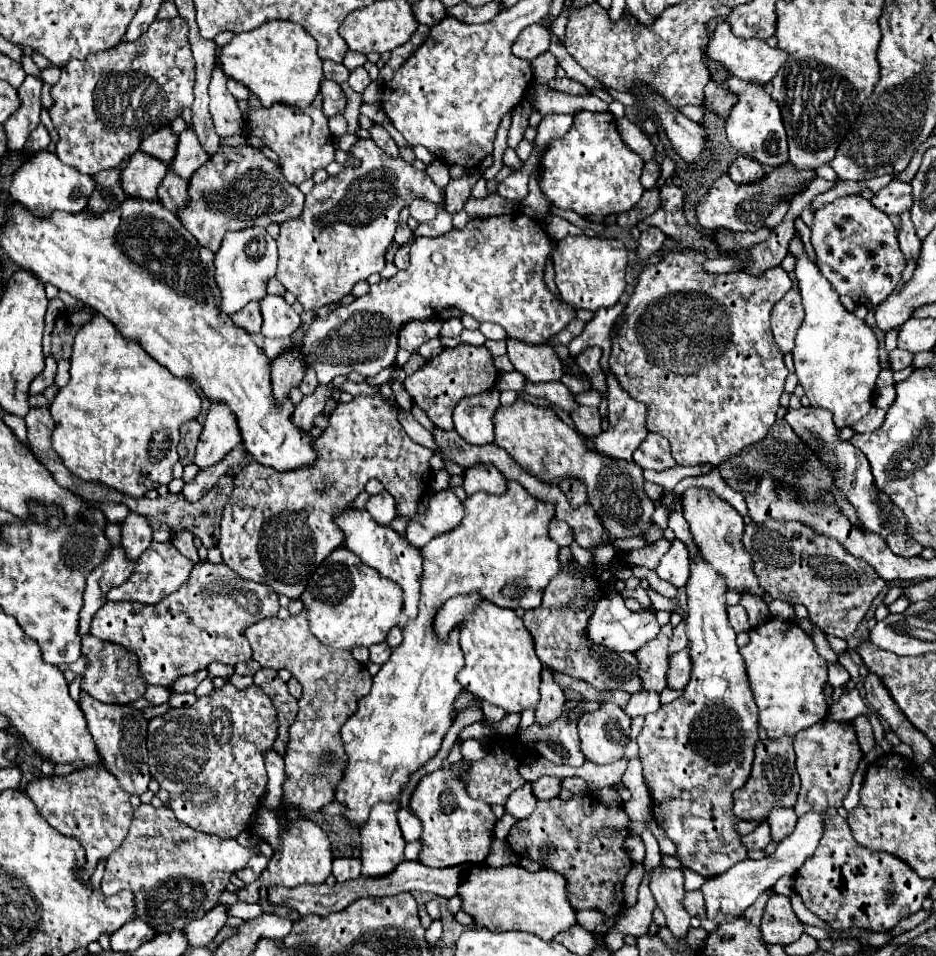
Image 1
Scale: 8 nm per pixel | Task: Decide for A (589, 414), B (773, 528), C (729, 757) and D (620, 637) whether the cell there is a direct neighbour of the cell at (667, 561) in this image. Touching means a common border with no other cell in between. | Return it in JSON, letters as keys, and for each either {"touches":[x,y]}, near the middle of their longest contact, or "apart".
{"A":"apart","B":"apart","C":{"touches":[689,572]},"D":"apart"}

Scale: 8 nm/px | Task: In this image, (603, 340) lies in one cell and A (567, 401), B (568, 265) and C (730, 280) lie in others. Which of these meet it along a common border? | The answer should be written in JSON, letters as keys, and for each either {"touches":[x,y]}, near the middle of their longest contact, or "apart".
{"A":"apart","B":{"touches":[606,306]},"C":{"touches":[610,338]}}

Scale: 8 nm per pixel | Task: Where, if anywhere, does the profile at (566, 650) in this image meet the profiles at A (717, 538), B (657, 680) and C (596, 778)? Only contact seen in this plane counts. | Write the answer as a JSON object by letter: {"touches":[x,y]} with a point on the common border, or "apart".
{"A":"apart","B":{"touches":[636,670]},"C":"apart"}

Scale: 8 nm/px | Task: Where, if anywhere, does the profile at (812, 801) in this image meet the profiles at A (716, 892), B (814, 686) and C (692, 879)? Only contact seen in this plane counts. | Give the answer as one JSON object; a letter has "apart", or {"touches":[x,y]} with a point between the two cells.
{"A":{"touches":[811,811]},"B":{"touches":[811,725]},"C":"apart"}

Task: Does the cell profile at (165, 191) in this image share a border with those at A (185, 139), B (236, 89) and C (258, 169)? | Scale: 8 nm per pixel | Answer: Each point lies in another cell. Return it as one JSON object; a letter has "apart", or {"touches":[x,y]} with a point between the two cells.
{"A":{"touches":[177,174]},"B":"apart","C":{"touches":[188,197]}}

